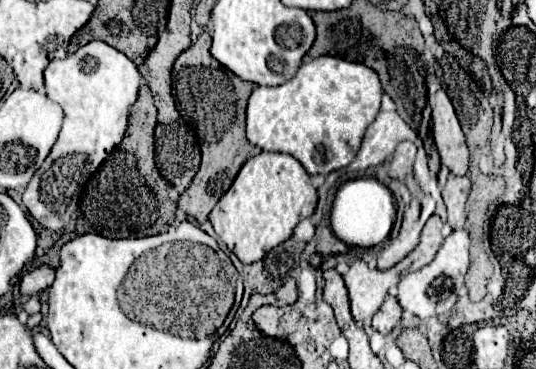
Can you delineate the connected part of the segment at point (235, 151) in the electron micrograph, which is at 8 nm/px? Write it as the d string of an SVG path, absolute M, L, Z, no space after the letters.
M203 32L173 66L173 98L183 120L195 128L201 142L201 166L191 186L179 196L179 208L199 224L207 220L213 206L229 190L239 168L249 158L253 146L245 138L245 108L253 92L253 84L237 78L221 66L211 54L211 36Z

